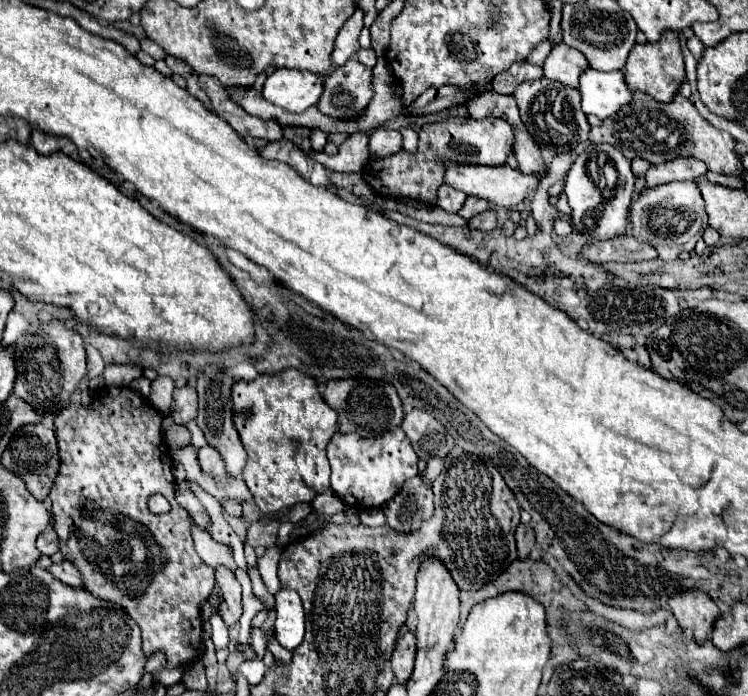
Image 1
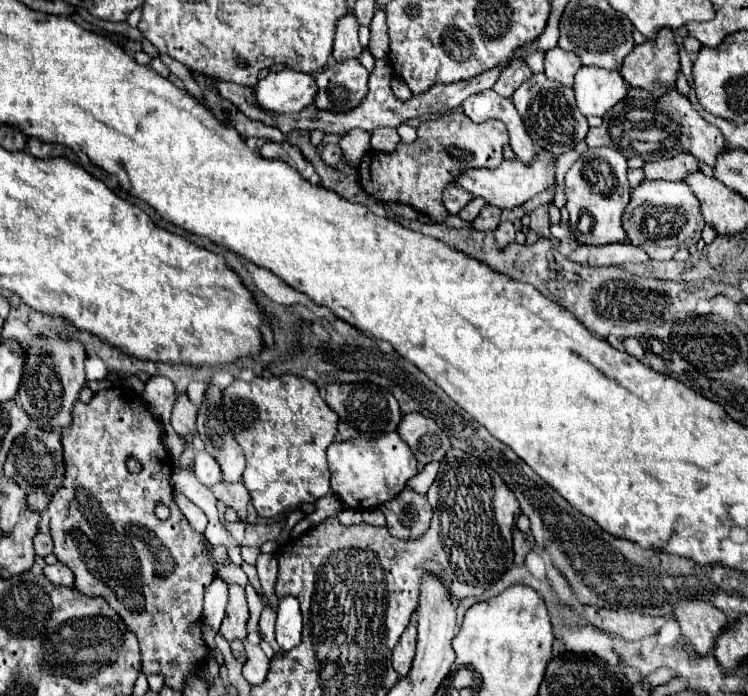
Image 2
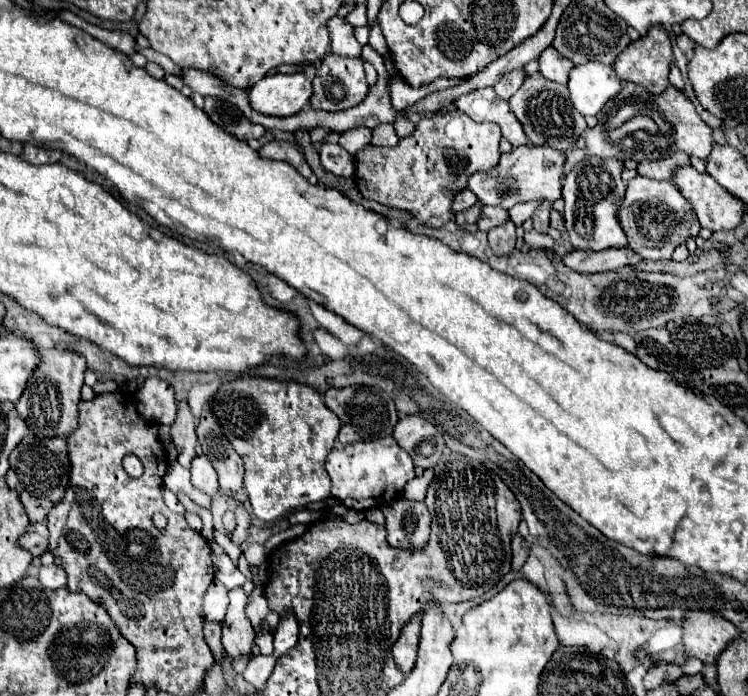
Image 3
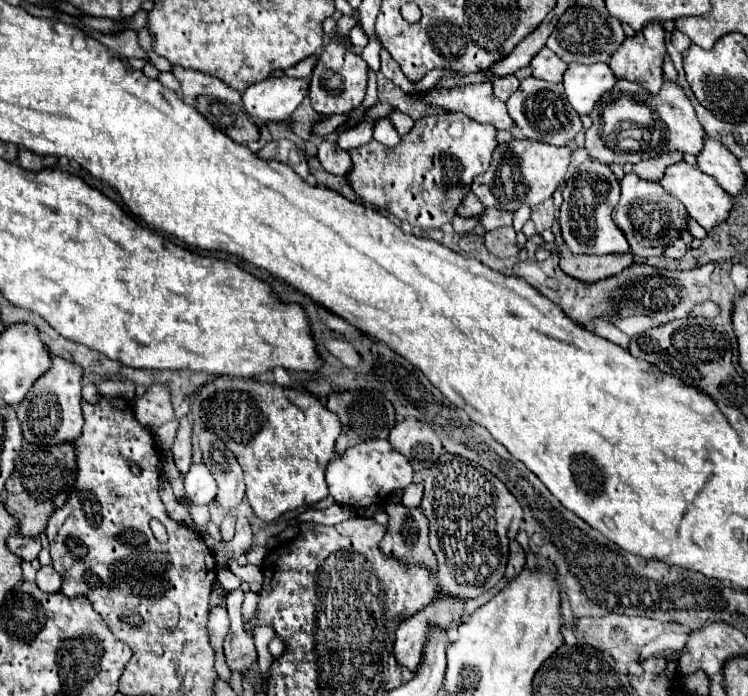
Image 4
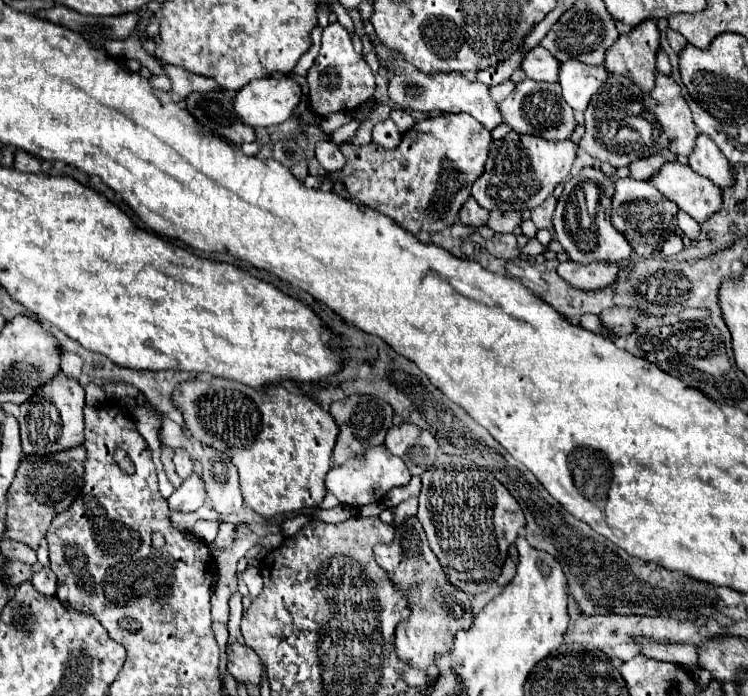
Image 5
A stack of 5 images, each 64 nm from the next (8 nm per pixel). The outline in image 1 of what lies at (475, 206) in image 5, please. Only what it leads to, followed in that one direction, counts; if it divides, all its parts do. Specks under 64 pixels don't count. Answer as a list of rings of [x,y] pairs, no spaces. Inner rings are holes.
[[[442,184],[438,188],[438,198],[436,198],[436,206],[440,206],[446,212],[458,212],[462,208],[466,200],[466,194],[462,194],[460,190],[454,190],[452,186]]]

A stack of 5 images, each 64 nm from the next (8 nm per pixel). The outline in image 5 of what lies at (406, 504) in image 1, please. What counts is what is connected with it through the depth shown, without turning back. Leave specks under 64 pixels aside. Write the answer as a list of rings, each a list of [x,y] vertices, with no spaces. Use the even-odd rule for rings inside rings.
[[[416,516],[402,524],[394,524],[394,540],[390,544],[374,546],[376,562],[388,570],[394,584],[406,594],[412,614],[396,626],[396,654],[402,662],[428,670],[434,666],[434,658],[442,658],[450,652],[454,634],[472,624],[474,614],[470,612],[470,598],[450,586],[438,558],[428,546],[424,528]]]

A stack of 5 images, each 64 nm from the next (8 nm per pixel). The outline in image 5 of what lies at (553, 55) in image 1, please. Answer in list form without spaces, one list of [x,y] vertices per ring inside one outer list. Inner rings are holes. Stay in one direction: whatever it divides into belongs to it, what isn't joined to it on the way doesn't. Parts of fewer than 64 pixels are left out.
[[[542,46],[534,48],[530,56],[524,58],[522,70],[532,80],[544,80],[544,82],[558,82],[560,62]]]

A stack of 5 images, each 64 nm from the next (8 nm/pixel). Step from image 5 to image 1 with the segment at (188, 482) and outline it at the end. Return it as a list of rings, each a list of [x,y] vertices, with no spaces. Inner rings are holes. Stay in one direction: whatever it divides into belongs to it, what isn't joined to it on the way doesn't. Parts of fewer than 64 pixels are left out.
[[[212,446],[200,448],[198,450],[198,460],[200,460],[202,470],[208,472],[208,474],[218,476],[218,474],[224,474],[226,472],[226,466],[224,466],[224,460],[222,460],[220,452],[216,448],[212,448]]]

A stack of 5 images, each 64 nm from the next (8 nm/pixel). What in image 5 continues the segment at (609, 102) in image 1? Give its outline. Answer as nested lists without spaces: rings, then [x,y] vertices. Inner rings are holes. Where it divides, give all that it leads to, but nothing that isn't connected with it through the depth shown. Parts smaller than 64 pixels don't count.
[[[562,62],[560,80],[564,100],[576,110],[584,112],[592,96],[608,80],[610,72],[604,66],[586,66],[584,62]]]

